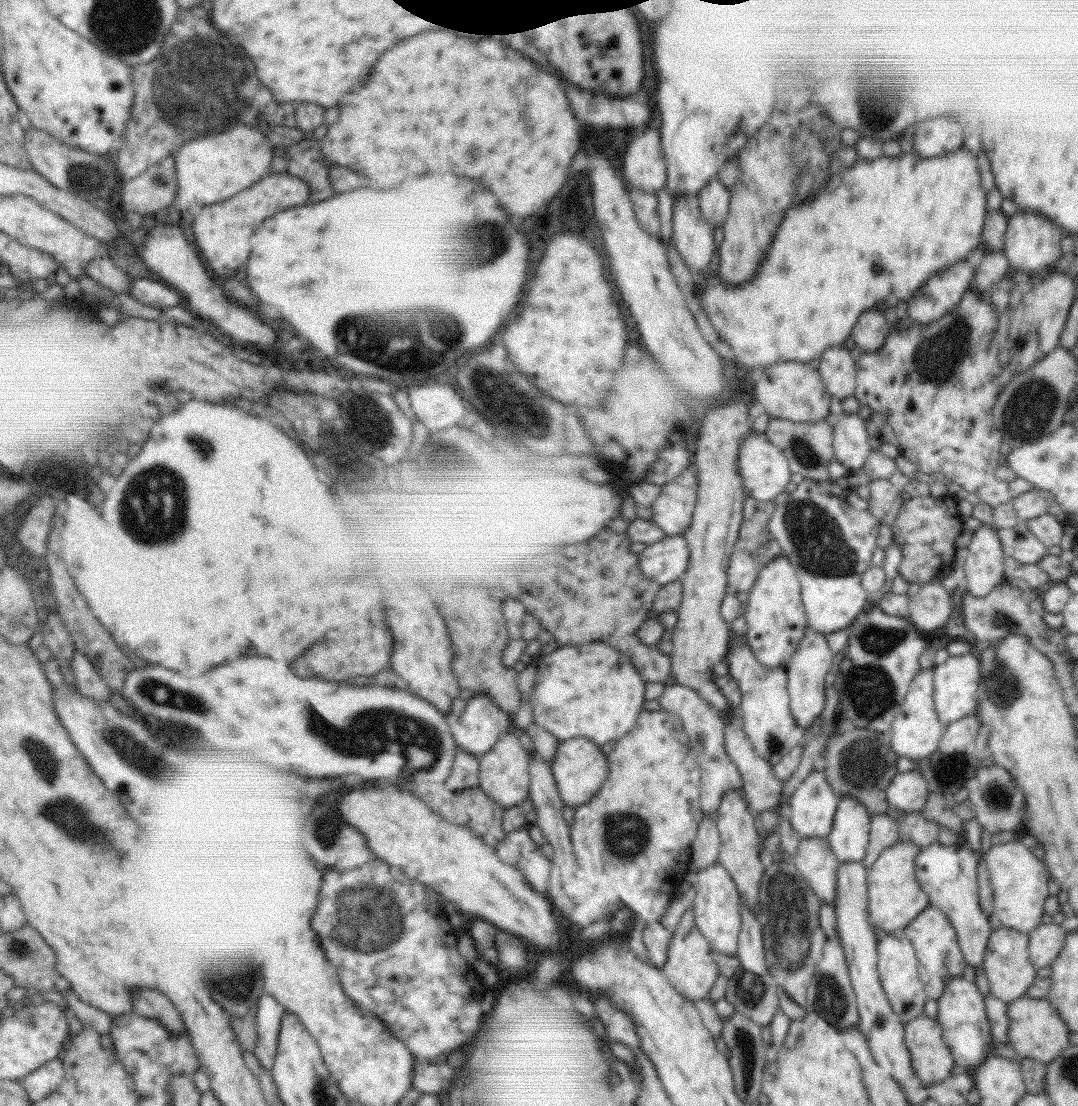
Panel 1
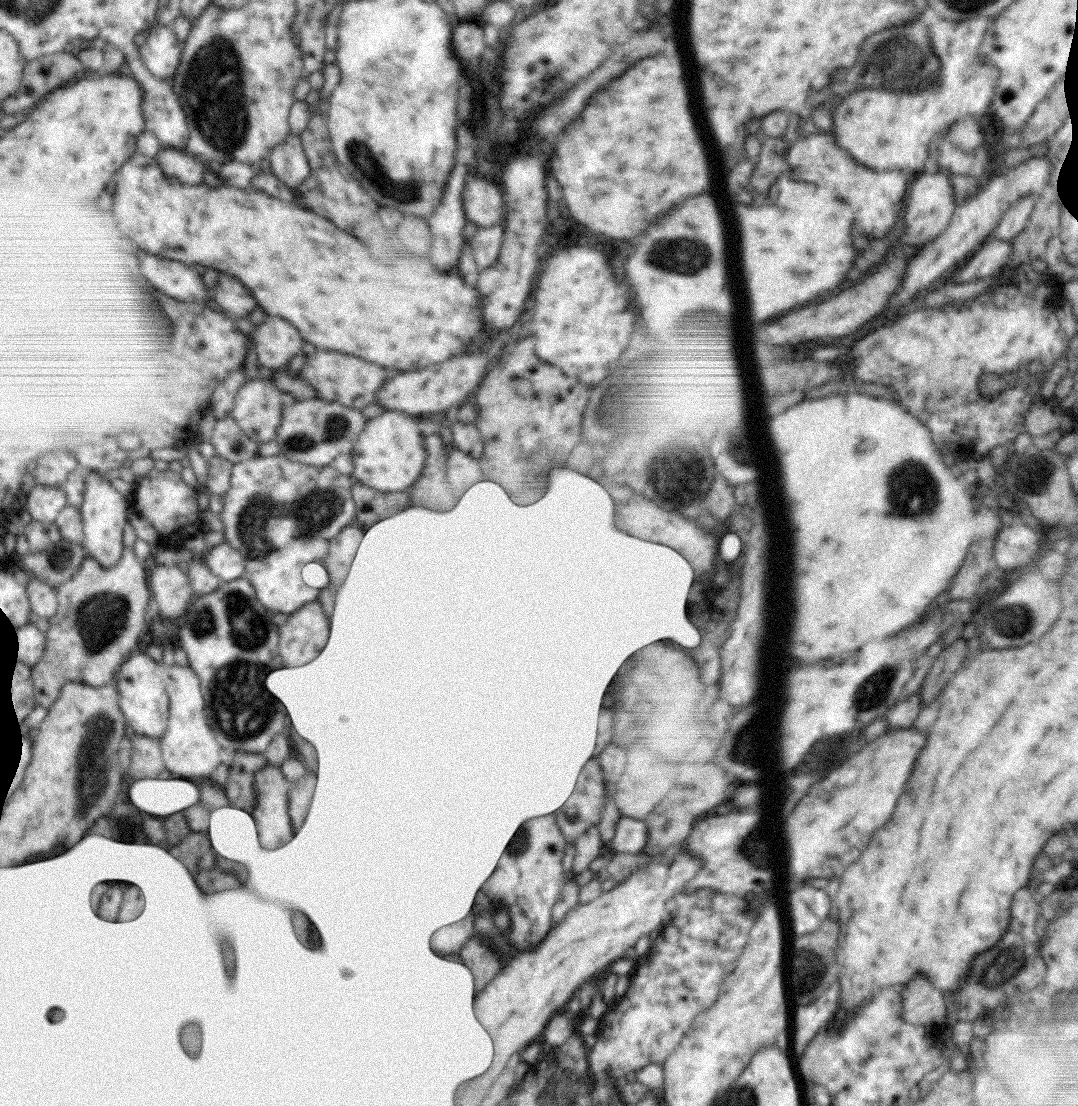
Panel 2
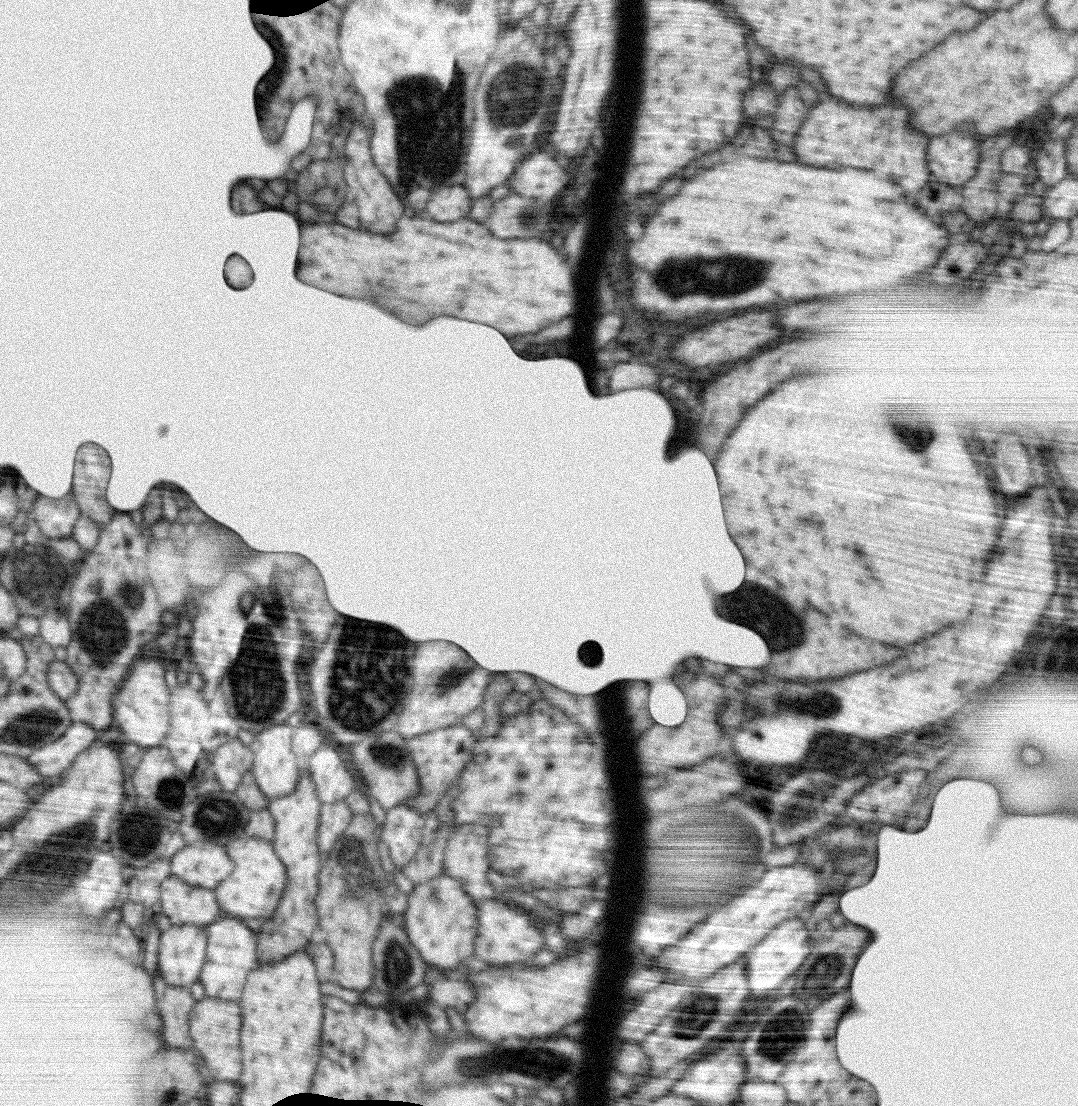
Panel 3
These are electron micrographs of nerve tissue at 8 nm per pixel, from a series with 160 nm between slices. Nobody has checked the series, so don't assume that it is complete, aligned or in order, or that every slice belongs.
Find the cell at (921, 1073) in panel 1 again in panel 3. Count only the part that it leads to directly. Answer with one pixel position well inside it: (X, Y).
(215, 1027)

